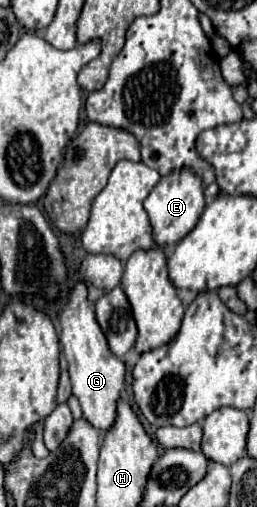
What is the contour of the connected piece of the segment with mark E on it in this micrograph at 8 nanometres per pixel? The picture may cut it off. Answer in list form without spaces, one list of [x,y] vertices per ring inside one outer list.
[[[188,167],[176,169],[168,175],[164,175],[150,191],[150,195],[144,199],[144,207],[148,211],[152,229],[154,229],[154,241],[158,247],[166,247],[172,243],[178,243],[192,227],[196,225],[198,217],[204,211],[204,185],[202,179]]]

